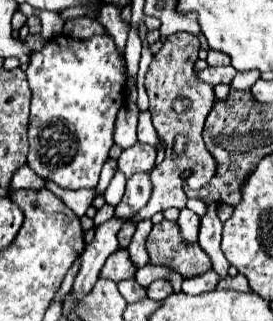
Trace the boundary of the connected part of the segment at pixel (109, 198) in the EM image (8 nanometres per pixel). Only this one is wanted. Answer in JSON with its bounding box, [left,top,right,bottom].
[103,173,125,207]

